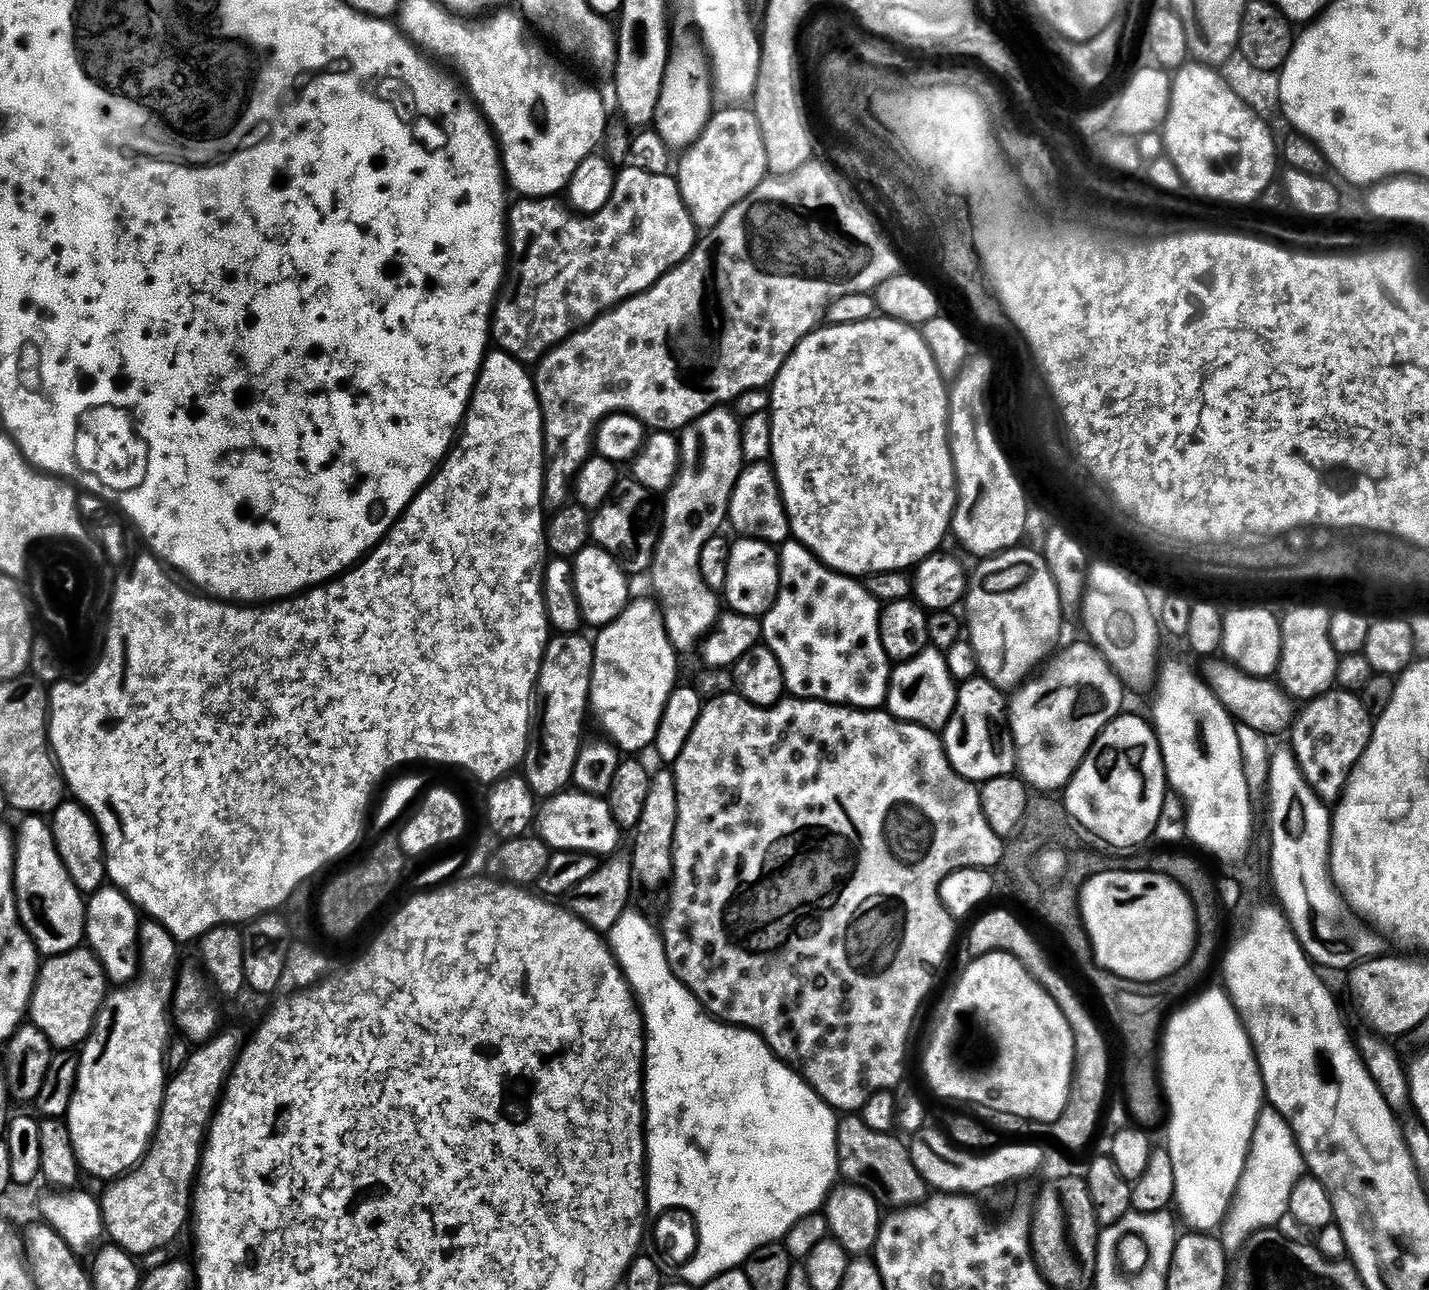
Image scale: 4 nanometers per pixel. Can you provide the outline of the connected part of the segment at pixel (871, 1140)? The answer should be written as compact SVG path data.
M860 1114L845 1115L836 1126L840 1176L847 1183L865 1188L888 1210L919 1204L930 1192L928 1183L922 1178L922 1174L918 1174L918 1166L914 1166L908 1144L899 1138L901 1139L899 1135L891 1132L870 1130L870 1126L866 1126L863 1115Z

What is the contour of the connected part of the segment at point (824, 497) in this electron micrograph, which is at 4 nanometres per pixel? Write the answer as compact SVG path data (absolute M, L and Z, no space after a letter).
M873 318L857 324L828 324L827 326L817 327L815 332L807 336L793 350L790 358L784 363L782 370L777 374L774 383L771 385L770 415L772 417L772 454L770 460L776 469L776 481L780 484L780 493L788 511L788 521L792 527L791 535L804 547L809 548L826 567L833 568L835 572L843 572L844 575L853 578L865 578L864 576L870 575L871 572L900 572L903 568L915 569L920 561L933 555L939 549L936 547L943 542L944 535L949 535L952 517L956 515L956 467L952 461L952 445L950 443L950 388L942 378L942 374L938 374L938 366L934 366L934 358L926 346L924 333L919 327L887 318Z

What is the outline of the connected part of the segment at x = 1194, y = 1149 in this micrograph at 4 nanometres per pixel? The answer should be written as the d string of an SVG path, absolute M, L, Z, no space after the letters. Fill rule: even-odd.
M1223 987L1212 988L1202 993L1200 1000L1179 1008L1171 1013L1162 1032L1162 1084L1170 1109L1166 1120L1166 1147L1170 1162L1174 1162L1175 1207L1180 1207L1185 1222L1192 1227L1189 1229L1208 1234L1224 1223L1224 1216L1238 1190L1254 1138L1254 1126L1260 1117L1260 1109L1266 1104L1266 1093L1256 1050Z

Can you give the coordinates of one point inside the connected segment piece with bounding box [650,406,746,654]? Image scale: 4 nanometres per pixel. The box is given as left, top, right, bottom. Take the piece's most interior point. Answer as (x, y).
(711, 460)

